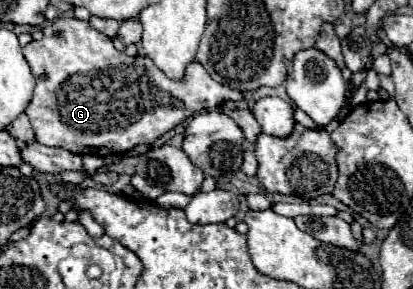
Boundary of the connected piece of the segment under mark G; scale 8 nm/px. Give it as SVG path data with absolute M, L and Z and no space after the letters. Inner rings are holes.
M57 18L53 24L43 28L41 40L33 40L23 48L23 54L37 82L33 100L25 108L35 132L35 140L45 146L63 148L75 154L123 154L137 144L149 144L167 134L195 112L215 110L229 100L243 100L243 92L215 82L199 62L191 62L187 66L185 80L175 82L167 78L147 56L125 56L123 52L115 50L111 38L93 30L89 22L77 18Z

